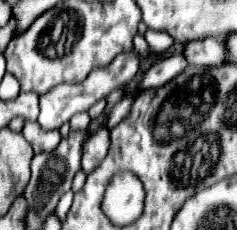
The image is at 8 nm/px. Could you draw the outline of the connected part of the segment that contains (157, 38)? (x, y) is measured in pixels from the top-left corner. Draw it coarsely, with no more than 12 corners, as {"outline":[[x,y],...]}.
{"outline":[[146,30],[152,52],[166,52],[174,42],[166,32]]}

